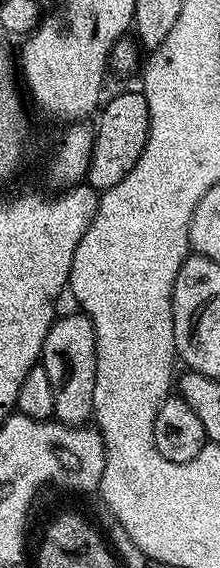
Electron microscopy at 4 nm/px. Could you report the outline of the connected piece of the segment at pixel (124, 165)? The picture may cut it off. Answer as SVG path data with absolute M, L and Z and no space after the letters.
M142 91L119 92L99 112L99 121L93 124L95 141L89 158L89 170L86 183L100 193L109 191L133 166L137 166L137 158L141 158L141 150L145 150L145 142L149 138L149 102L145 102Z

